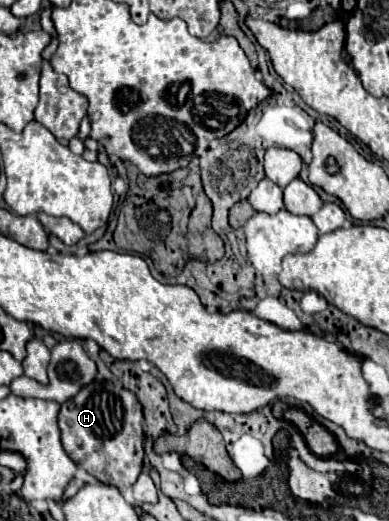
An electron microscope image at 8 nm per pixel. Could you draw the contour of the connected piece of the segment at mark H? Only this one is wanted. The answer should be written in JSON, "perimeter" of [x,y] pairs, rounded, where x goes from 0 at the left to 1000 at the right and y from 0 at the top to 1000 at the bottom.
{"perimeter":[[[242,729],[226,741],[211,741],[195,760],[159,775],[149,795],[149,818],[170,871],[247,921],[288,929],[308,944],[339,937],[365,906],[365,806],[365,775],[355,772],[350,756],[283,729]]]}

